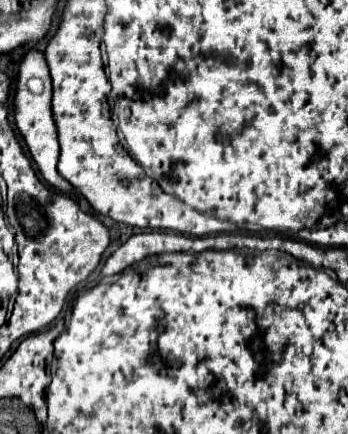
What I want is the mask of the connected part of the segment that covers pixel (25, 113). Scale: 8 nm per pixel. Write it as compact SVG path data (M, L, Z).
M30 50L22 64L20 64L20 74L18 74L18 84L16 84L16 126L42 174L42 178L54 186L60 192L72 192L72 186L68 180L64 180L58 170L58 134L56 134L56 124L52 120L52 80L50 72L44 60L44 54L38 50Z

